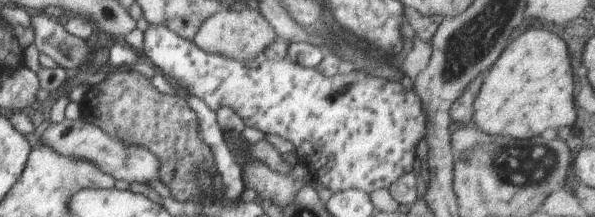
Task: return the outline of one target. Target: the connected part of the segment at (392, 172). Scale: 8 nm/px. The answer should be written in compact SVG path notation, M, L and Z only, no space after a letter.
M150 24L144 33L142 53L169 80L175 78L190 95L202 99L211 111L232 108L246 126L265 135L279 135L294 144L300 163L308 169L315 185L333 192L360 189L372 194L388 190L402 175L414 171L418 144L426 137L426 115L415 89L407 91L398 81L368 77L362 71L327 77L318 69L302 67L289 58L268 60L261 55L255 59L229 59L220 54L208 54L193 42L173 33L166 25Z

